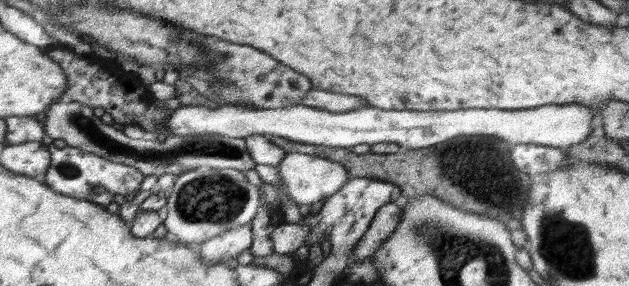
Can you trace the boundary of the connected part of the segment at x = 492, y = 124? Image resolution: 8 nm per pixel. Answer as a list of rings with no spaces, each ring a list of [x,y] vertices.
[[[579,103],[548,104],[524,109],[470,108],[447,112],[391,112],[371,106],[349,112],[329,112],[301,104],[277,109],[211,104],[181,105],[169,115],[165,128],[171,136],[223,134],[231,138],[245,138],[255,134],[274,135],[298,143],[339,148],[378,142],[395,142],[407,149],[427,148],[461,134],[491,134],[507,138],[515,145],[531,143],[565,149],[571,144],[579,144],[589,136],[589,132],[593,132],[593,118],[595,110]]]

